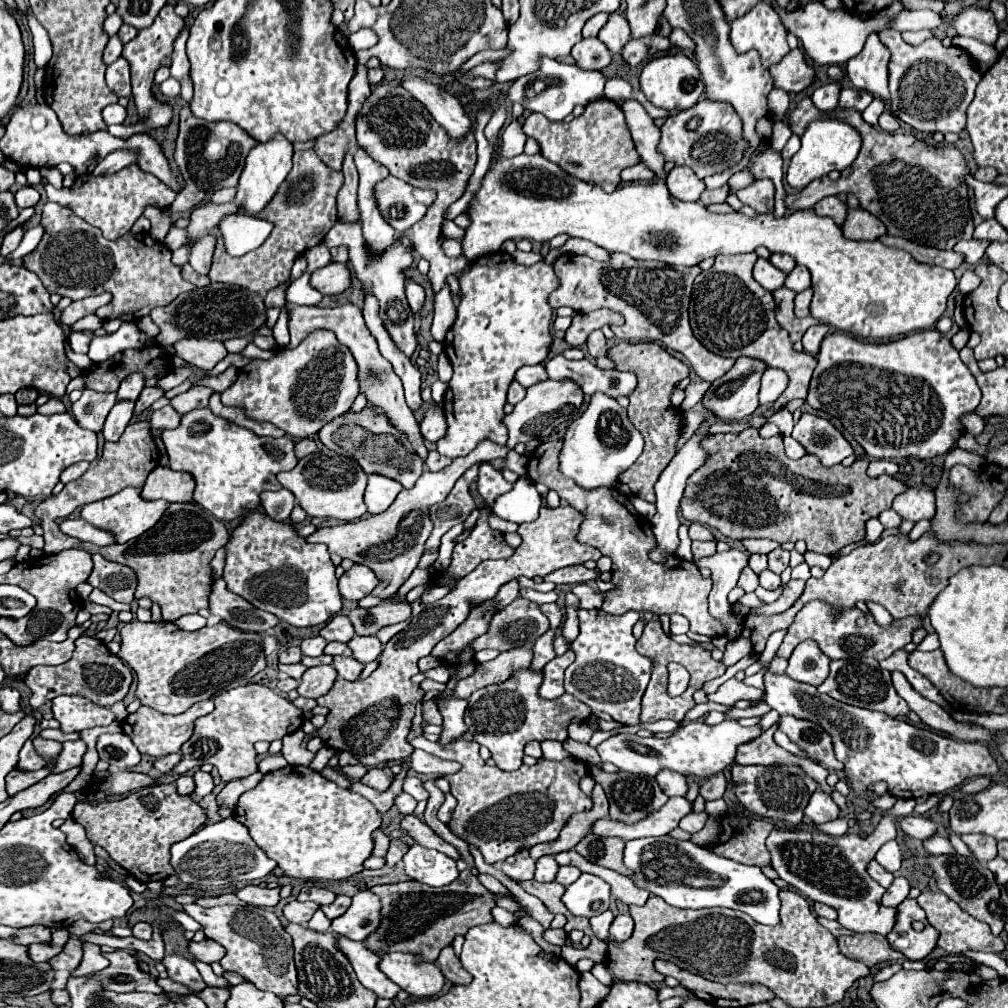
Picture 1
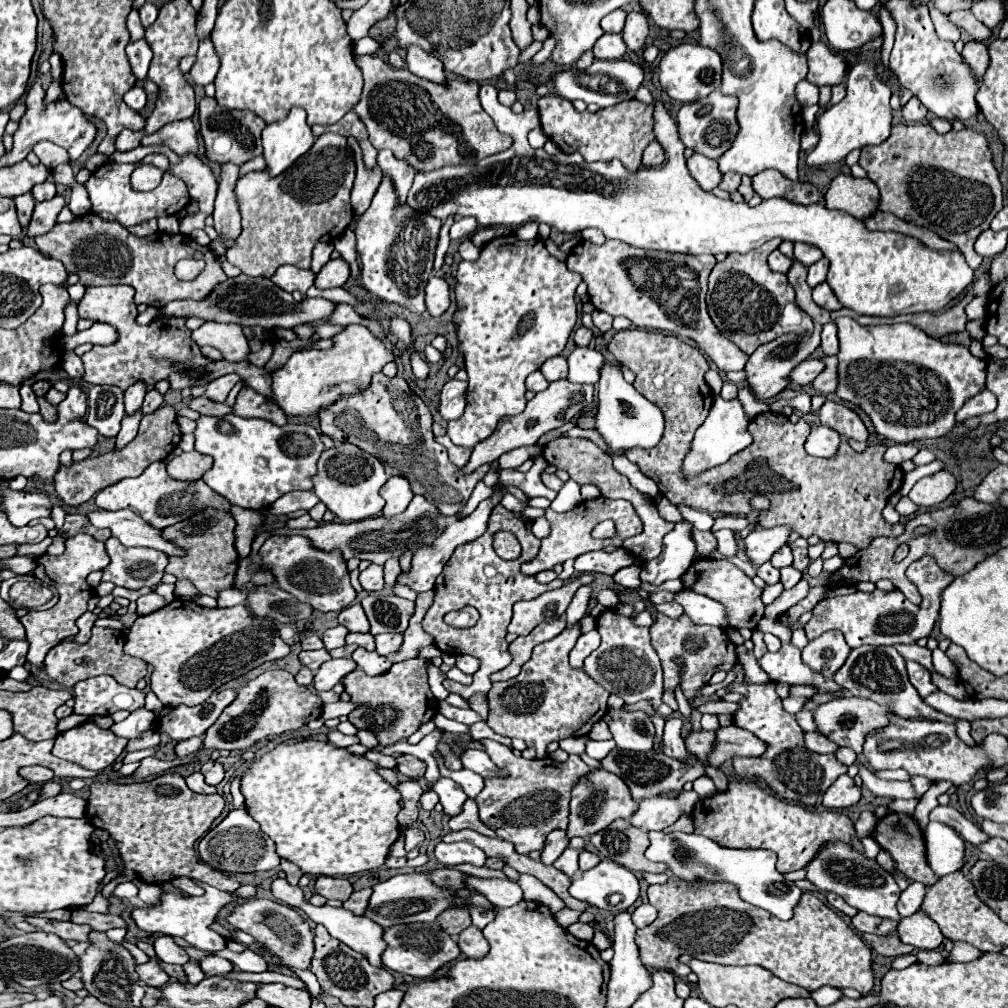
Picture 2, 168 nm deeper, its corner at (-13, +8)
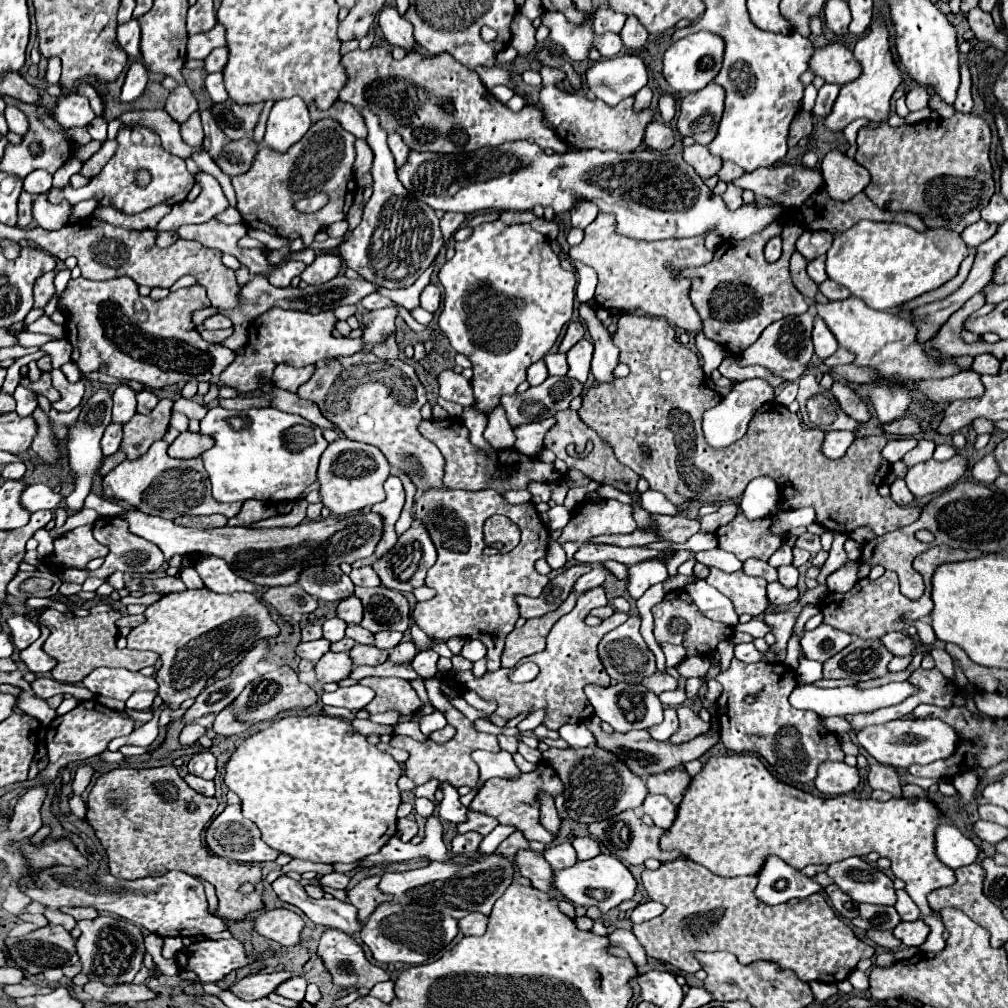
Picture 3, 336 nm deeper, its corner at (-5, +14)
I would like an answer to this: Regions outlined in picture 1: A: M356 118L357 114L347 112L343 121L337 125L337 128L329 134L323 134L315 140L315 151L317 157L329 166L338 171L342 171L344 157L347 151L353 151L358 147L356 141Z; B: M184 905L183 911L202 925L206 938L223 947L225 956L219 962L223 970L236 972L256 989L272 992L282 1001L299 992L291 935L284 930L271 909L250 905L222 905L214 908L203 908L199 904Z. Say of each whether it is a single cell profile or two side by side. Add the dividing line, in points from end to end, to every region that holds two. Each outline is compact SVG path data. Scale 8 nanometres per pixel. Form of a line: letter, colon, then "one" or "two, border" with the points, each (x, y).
A: one
B: one

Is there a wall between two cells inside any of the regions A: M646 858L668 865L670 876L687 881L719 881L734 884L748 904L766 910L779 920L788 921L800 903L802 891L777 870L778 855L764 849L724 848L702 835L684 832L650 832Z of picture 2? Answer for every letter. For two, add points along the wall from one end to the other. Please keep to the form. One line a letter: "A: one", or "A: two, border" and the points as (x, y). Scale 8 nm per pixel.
A: one

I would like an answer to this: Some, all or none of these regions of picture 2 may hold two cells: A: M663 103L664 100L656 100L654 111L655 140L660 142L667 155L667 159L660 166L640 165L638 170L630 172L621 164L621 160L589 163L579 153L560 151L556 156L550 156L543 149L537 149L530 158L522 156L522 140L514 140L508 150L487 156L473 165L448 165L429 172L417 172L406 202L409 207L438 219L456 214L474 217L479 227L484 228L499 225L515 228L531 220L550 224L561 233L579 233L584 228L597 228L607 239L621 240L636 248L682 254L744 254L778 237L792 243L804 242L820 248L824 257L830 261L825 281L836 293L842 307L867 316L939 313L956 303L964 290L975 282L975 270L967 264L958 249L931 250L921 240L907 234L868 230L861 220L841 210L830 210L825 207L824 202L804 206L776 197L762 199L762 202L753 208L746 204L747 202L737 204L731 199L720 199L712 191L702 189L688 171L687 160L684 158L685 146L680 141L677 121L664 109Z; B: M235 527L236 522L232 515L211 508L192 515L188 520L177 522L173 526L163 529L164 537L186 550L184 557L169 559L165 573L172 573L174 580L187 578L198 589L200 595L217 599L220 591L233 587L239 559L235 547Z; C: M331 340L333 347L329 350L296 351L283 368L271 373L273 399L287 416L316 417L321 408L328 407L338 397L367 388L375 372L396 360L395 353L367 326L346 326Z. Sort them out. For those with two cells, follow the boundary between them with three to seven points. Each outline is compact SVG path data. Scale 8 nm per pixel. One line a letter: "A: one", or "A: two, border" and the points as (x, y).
A: one
B: one
C: one

